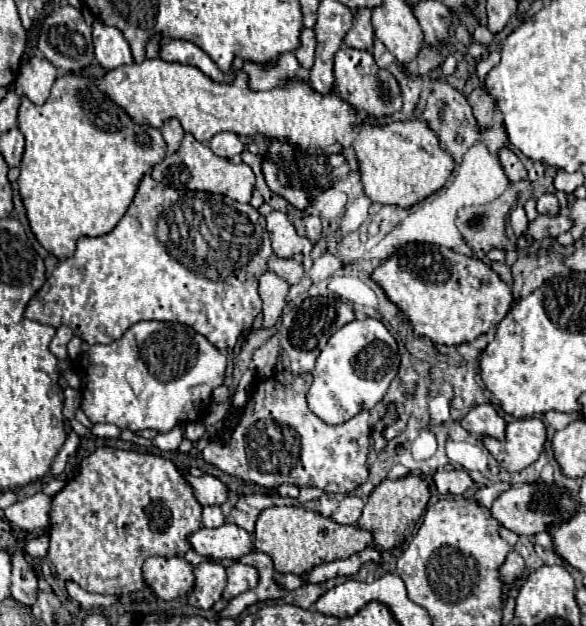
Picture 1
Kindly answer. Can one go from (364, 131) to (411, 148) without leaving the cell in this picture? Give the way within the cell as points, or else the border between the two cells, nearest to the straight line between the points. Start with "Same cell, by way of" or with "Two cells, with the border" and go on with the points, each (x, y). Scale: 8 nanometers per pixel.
Same cell, by way of (385, 143)

